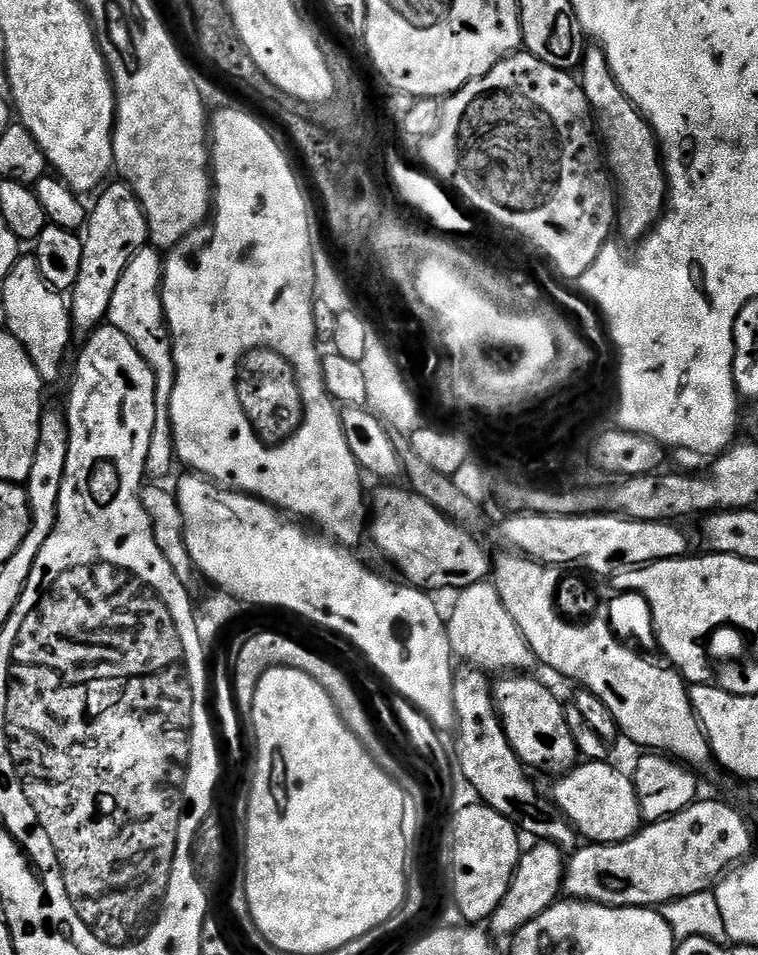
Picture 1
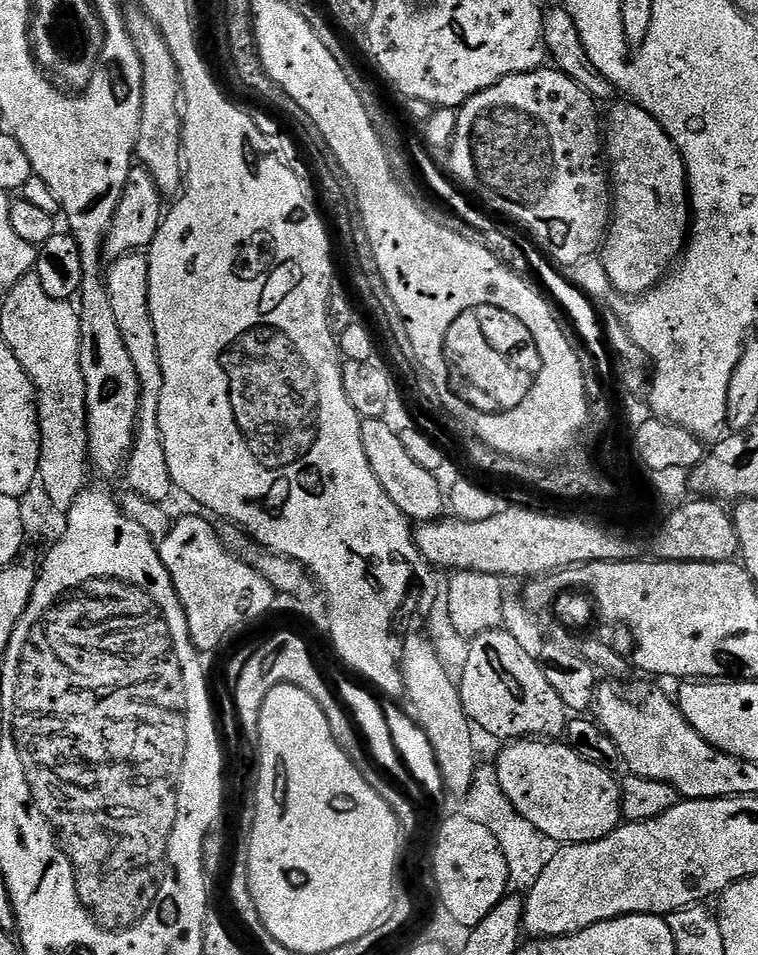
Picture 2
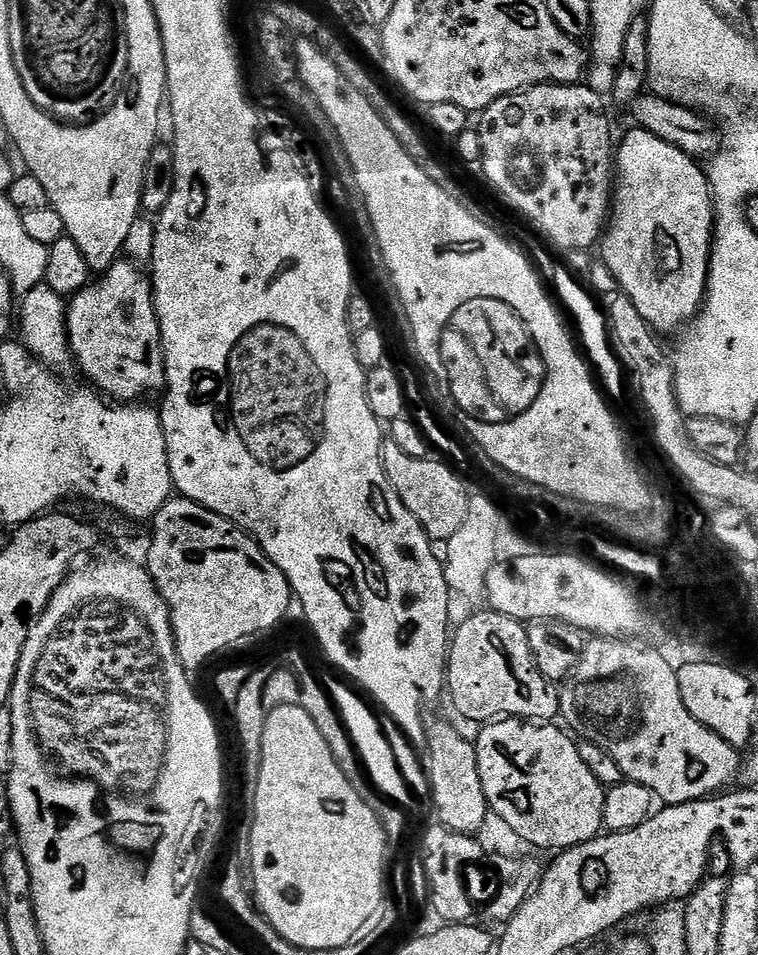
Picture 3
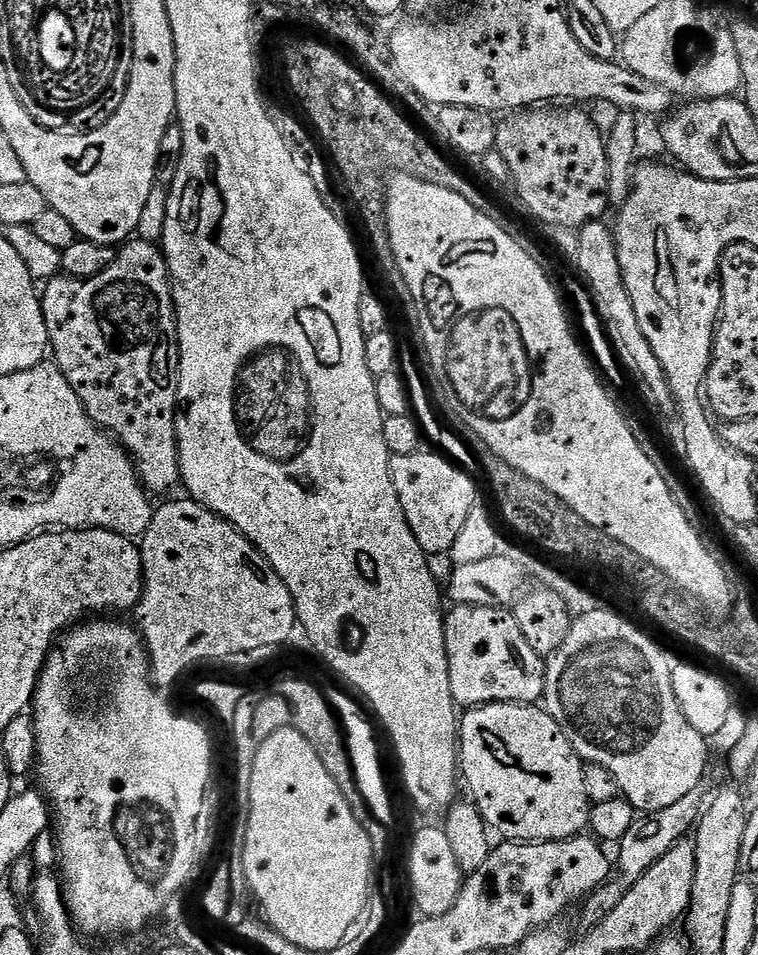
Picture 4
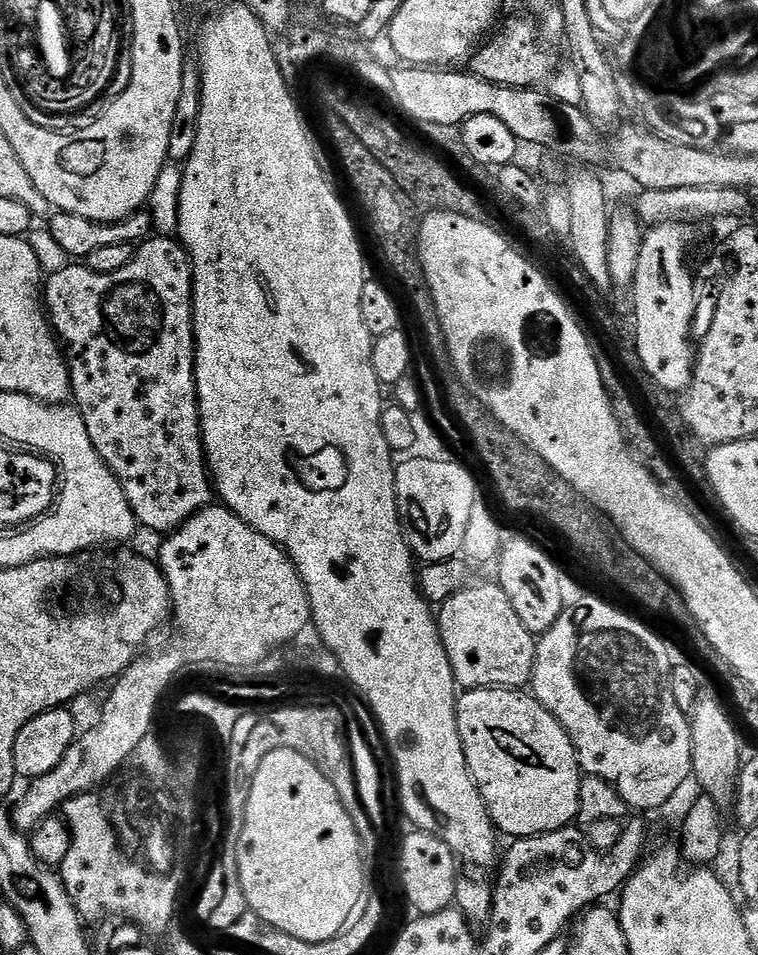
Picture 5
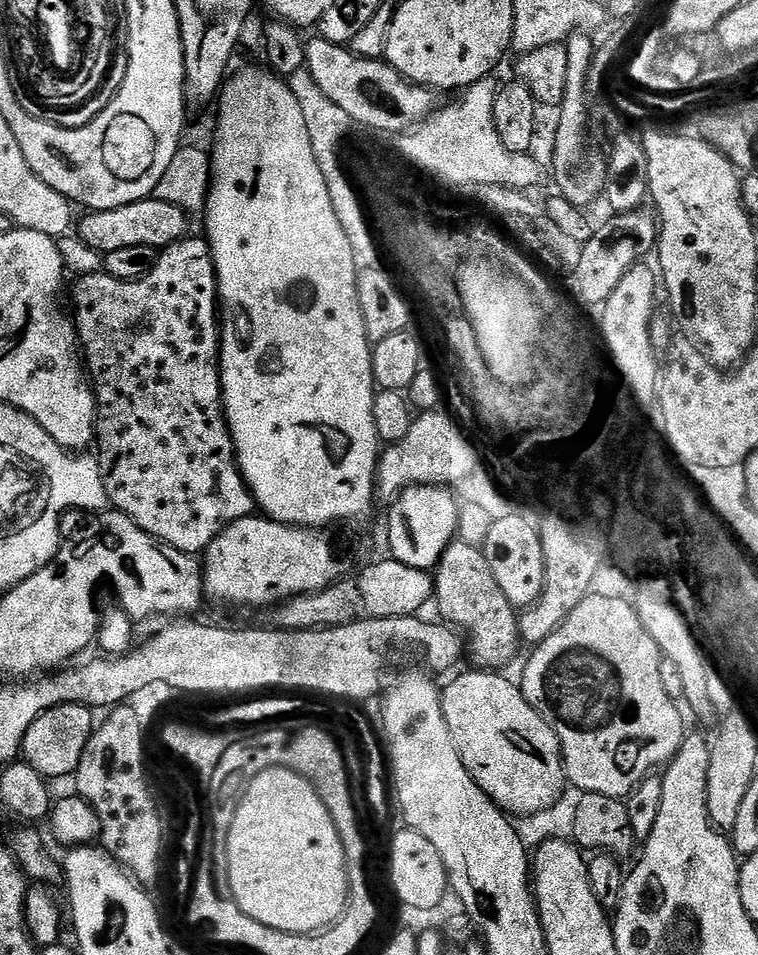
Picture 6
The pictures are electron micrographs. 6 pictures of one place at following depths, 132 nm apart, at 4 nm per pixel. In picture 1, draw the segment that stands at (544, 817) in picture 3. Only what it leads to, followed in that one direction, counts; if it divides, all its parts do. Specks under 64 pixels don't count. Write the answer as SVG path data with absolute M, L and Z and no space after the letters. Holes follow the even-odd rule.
M580 762L571 772L565 772L550 791L550 798L555 802L564 817L576 827L577 833L585 841L593 844L617 844L635 836L642 827L642 817L638 806L638 794L627 771L615 768L612 762Z

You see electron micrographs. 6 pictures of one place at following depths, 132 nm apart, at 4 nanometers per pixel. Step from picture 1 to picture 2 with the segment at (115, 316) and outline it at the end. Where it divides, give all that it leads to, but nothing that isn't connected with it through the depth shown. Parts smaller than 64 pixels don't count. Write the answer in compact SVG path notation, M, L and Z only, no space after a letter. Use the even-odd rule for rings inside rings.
M143 251L128 252L122 258L111 261L106 268L106 283L110 306L114 306L114 314L120 317L120 328L126 334L130 354L136 359L140 379L140 418L136 421L136 440L126 460L127 487L142 498L164 502L174 492L174 485L170 478L170 466L166 466L166 446L162 446L162 430L158 426L162 362L158 358L158 338L154 338L154 322L150 318L150 270L147 255Z

